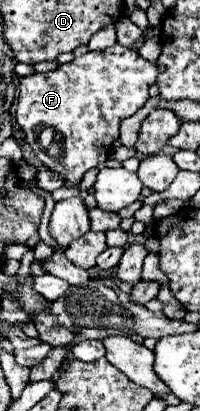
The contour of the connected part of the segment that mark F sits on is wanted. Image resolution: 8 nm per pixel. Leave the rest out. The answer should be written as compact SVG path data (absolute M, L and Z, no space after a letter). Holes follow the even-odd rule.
M119 43L103 49L103 51L89 51L87 55L73 59L69 63L59 65L53 71L47 73L33 73L27 77L21 77L19 81L19 99L17 99L17 123L25 131L25 139L39 157L39 161L49 167L51 171L57 171L65 177L65 185L75 185L81 181L83 173L91 167L97 167L99 163L107 161L113 143L119 141L119 125L123 119L131 117L137 109L143 107L143 103L149 99L149 87L155 83L159 71L157 65L145 61L137 51L131 47L123 47ZM51 127L53 129L53 141L49 147L43 147L39 141L39 135Z

